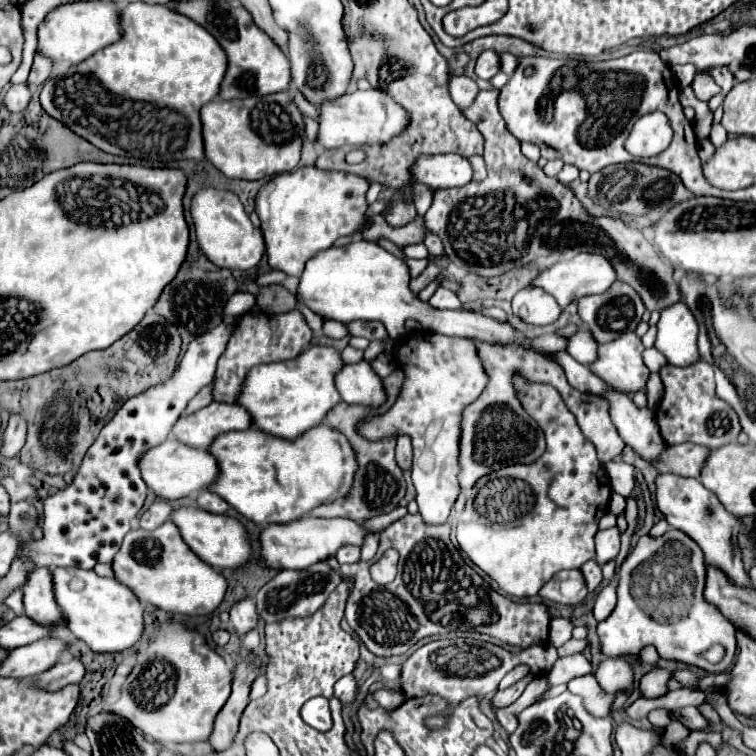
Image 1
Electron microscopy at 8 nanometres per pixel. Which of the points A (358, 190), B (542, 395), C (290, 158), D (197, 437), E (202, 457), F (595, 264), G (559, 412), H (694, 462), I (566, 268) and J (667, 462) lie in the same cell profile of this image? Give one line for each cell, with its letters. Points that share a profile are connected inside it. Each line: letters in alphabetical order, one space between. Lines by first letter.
A
B G
C
D
E
F I
H J

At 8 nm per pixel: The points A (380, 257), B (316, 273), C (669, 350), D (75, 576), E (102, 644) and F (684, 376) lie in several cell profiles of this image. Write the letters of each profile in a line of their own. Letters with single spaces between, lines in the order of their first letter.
A B
C
D E
F

